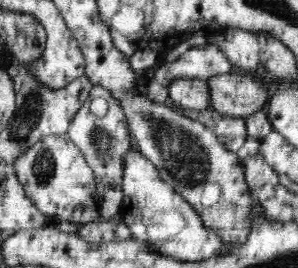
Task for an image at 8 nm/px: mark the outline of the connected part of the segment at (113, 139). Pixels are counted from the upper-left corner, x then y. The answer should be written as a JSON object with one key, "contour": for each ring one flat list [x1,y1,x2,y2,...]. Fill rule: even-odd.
{"contour":[[93,85,89,92,89,97,83,102,80,110,71,120,67,133,95,174,97,193,101,201,99,211,103,220,121,215,124,211,123,205,125,203,124,192,122,192,124,158,134,148,133,136,121,104,116,99,109,97,107,89,99,85],[98,98,106,100,106,104,108,104,108,110,106,110,104,116,96,116,94,115,94,110,92,110,92,102,98,100]]}

